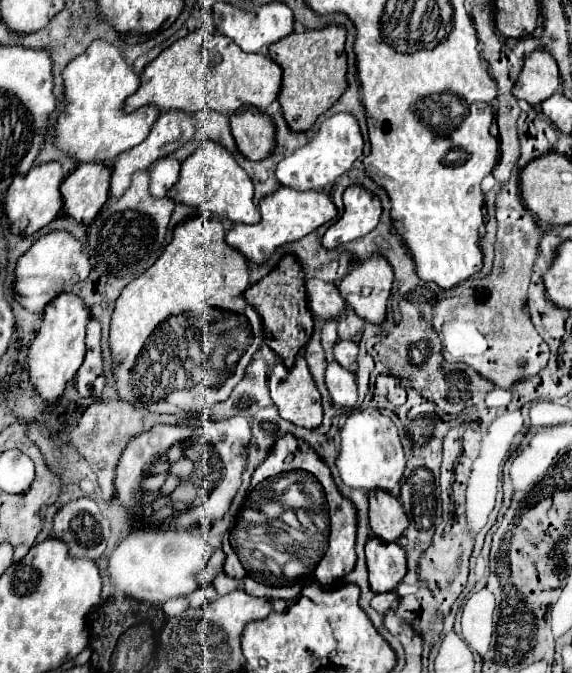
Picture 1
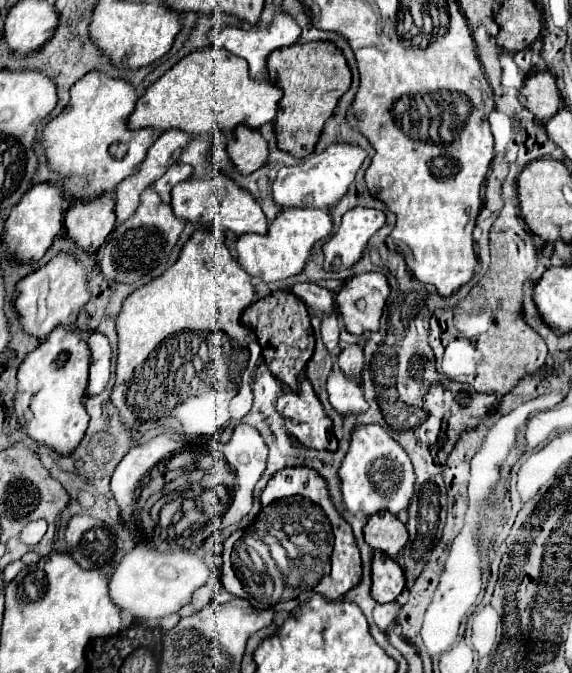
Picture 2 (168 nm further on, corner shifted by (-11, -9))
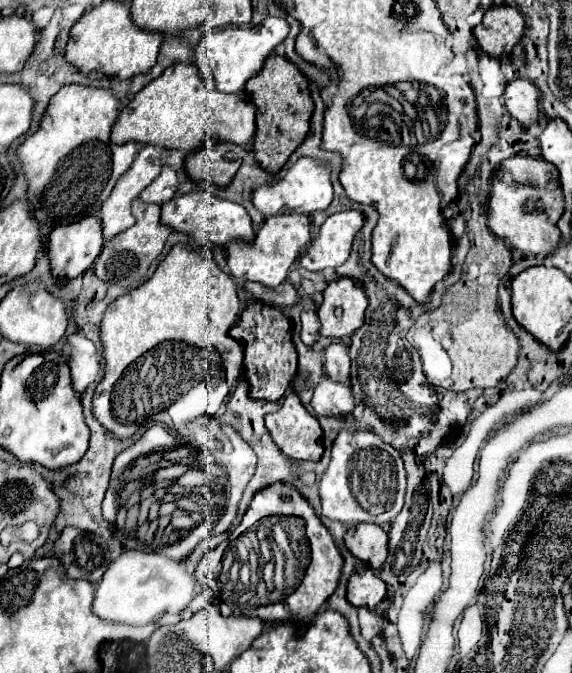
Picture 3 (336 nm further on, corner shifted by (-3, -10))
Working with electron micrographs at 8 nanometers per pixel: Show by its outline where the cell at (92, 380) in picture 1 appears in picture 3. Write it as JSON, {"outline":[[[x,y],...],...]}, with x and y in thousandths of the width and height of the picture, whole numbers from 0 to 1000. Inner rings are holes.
{"outline":[[[129,495],[115,504],[108,527],[119,533],[129,581],[147,584],[150,575],[168,566],[175,551],[175,530],[168,513],[157,504],[150,504],[143,495]]]}

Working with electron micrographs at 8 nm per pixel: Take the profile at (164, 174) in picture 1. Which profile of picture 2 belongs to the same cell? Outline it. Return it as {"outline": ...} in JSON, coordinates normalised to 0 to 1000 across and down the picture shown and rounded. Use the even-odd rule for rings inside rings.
{"outline":[[[308,241],[308,244],[301,244],[301,247],[294,250],[294,256],[290,256],[283,264],[276,264],[276,270],[269,273],[269,282],[280,288],[280,294],[283,294],[287,303],[297,303],[297,282],[301,282],[311,270],[329,267],[332,262],[336,262],[336,247]]]}

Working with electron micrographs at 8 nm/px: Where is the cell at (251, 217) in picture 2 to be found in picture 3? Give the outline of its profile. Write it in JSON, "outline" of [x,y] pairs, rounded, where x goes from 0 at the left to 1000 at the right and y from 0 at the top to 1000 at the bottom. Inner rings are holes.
{"outline":[[[325,287],[325,290],[308,290],[304,296],[290,299],[283,305],[283,331],[294,334],[304,343],[322,343],[343,355],[346,364],[395,364],[402,358],[423,355],[423,358],[441,358],[444,355],[444,337],[441,325],[430,316],[430,311],[416,302],[406,302],[399,296],[374,293],[367,287]]]}

